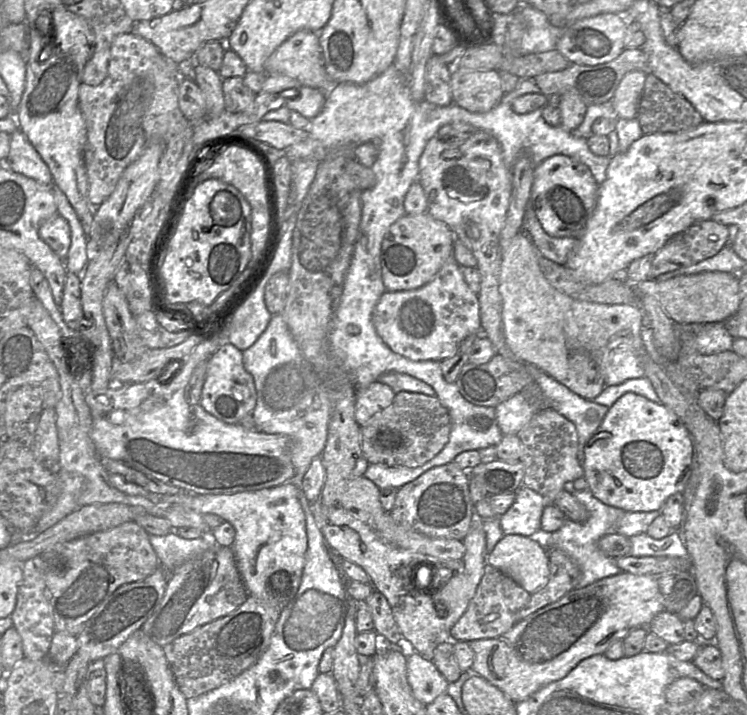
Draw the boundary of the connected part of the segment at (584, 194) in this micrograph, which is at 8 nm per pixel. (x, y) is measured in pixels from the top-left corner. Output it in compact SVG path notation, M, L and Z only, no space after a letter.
M554 155L534 171L531 201L544 231L558 238L579 239L596 206L598 184L589 168L565 155Z

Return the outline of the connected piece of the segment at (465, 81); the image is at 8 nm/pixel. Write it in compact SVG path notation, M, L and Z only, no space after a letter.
M460 69L451 74L452 102L471 113L486 113L501 101L500 72Z

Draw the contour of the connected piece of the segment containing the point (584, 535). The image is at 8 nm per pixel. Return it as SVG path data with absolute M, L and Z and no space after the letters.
M583 476L573 481L570 489L574 497L587 508L588 519L579 523L565 517L565 521L559 530L548 534L548 536L550 547L561 549L577 564L580 575L576 588L581 588L621 572L616 559L605 555L598 547L598 542L605 535L617 534L618 522L626 512L606 505L594 497Z

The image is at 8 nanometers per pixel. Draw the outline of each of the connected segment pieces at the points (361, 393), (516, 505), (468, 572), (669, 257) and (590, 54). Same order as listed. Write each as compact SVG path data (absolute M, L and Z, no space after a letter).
M378 380L364 388L358 388L354 416L360 427L366 426L375 415L390 406L395 394L389 385Z
M521 486L511 507L499 517L505 535L538 536L546 499L534 490Z
M476 504L474 505L474 513L473 526L462 540L466 547L462 559L463 568L454 573L437 594L437 598L441 599L441 607L436 609L444 621L447 631L451 630L468 608L481 581L486 564L485 533L481 528L482 519L478 519Z
M714 220L698 222L669 240L651 260L647 280L698 264L713 257L730 241L728 226Z
M614 13L599 14L576 21L559 39L556 49L570 64L586 66L603 65L616 59L625 49L628 21Z

